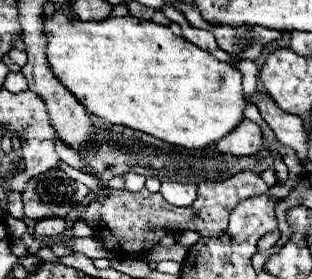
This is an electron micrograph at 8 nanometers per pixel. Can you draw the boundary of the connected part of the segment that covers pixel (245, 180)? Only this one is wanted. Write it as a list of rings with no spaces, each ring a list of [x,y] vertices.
[[[242,171],[224,181],[204,181],[198,185],[198,199],[194,201],[194,207],[184,207],[184,209],[174,207],[168,201],[162,201],[160,193],[150,193],[146,189],[136,193],[116,191],[116,189],[108,189],[108,191],[110,195],[102,203],[92,201],[84,209],[82,219],[94,225],[94,237],[98,237],[108,249],[112,249],[116,257],[142,257],[146,251],[158,245],[158,241],[164,235],[174,235],[176,231],[182,231],[182,229],[192,229],[198,235],[206,235],[206,237],[222,235],[226,231],[228,217],[234,205],[246,197],[266,193],[268,185],[262,181],[258,173],[252,173],[252,171]]]

